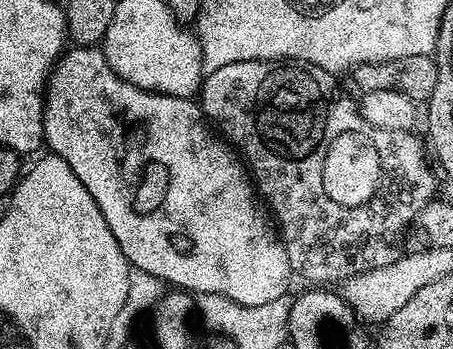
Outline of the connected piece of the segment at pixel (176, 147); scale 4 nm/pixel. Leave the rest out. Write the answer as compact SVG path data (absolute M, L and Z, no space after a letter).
M94 45L72 47L61 53L56 66L52 68L52 74L48 76L44 95L44 145L52 148L49 150L55 156L66 159L66 163L70 163L70 171L74 171L74 175L78 175L78 180L82 182L82 187L90 191L94 203L98 203L98 211L102 211L102 219L106 219L106 227L114 231L114 239L118 239L118 247L122 247L122 255L133 270L140 269L141 274L157 277L180 291L191 291L193 294L217 293L243 305L270 303L289 292L288 277L290 278L292 268L288 262L286 247L258 200L253 178L245 162L206 124L202 110L195 100L134 87L134 83L126 83L112 70L103 48Z

